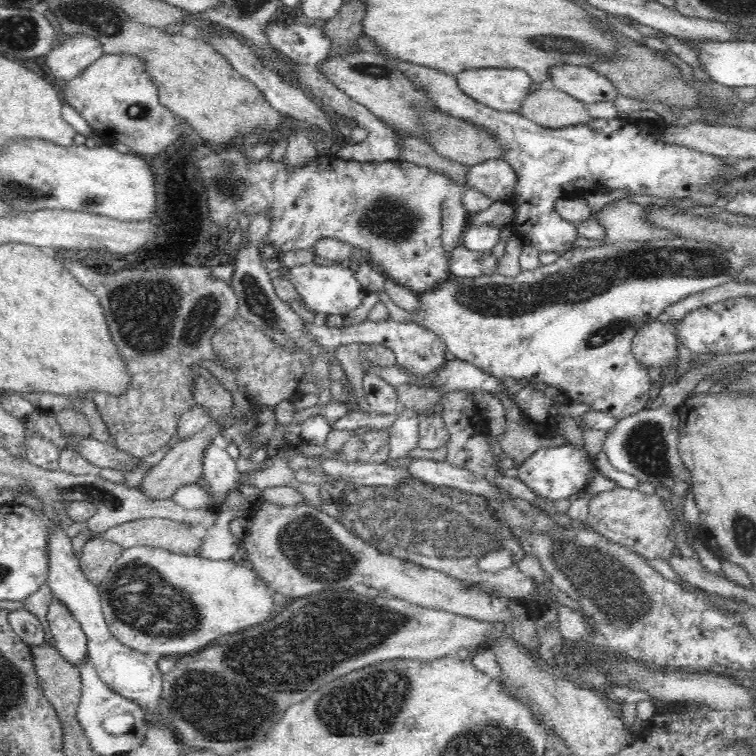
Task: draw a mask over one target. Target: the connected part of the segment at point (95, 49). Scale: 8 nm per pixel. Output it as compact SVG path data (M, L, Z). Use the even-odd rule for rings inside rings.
M88 34L66 36L59 47L46 55L46 68L55 80L65 84L104 55L104 43L100 39Z

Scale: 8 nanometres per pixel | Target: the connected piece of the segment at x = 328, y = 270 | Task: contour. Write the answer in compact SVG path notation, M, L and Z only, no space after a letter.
M314 262L294 266L287 272L288 281L294 285L300 295L304 305L316 313L328 315L345 316L347 312L354 310L362 304L367 293L366 288L362 287L362 282L356 278L355 265L344 263L343 266L318 266Z

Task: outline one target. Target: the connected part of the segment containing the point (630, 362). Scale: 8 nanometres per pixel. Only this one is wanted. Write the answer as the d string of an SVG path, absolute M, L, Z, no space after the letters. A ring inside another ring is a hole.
M666 237L661 239L652 239L645 241L629 240L629 241L606 241L602 246L594 246L594 248L579 248L574 247L572 250L566 251L558 260L552 264L542 264L534 270L522 270L516 276L502 276L502 274L494 274L491 276L477 277L476 279L468 279L460 277L458 280L448 280L442 282L438 288L430 293L424 293L421 298L423 308L422 313L411 312L414 315L414 320L420 325L430 328L438 337L447 345L447 350L455 355L456 359L469 362L480 368L484 372L500 379L503 376L509 376L514 379L526 378L530 383L544 382L552 385L560 392L567 394L569 402L578 402L591 407L591 411L608 412L618 419L624 419L628 416L633 416L645 409L645 405L649 400L650 376L647 368L636 360L632 353L633 339L637 333L645 328L646 324L657 320L658 316L672 306L674 302L714 288L720 284L731 282L734 274L742 272L742 269L752 264L752 260L748 260L745 254L739 254L733 250L724 250L723 247L713 246L706 242L696 242L695 240L683 240L677 237Z

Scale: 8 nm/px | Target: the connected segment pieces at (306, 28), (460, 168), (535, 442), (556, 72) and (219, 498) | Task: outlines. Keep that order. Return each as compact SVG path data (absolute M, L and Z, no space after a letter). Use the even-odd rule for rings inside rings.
M266 21L262 29L268 44L298 65L318 66L332 54L334 39L326 35L320 23Z
M414 134L402 135L402 159L444 174L464 189L468 187L468 172L470 172L471 166L439 155L423 139L415 138Z
M498 392L496 395L501 399L506 413L505 418L509 422L499 444L504 456L512 458L516 467L520 466L524 460L528 460L536 450L544 445L570 445L570 440L564 439L561 435L540 435L533 428L524 429L525 420L521 417L520 408L516 405L512 395L504 392Z
M565 65L550 70L552 86L581 100L586 105L594 102L614 102L619 92L608 77L595 72L594 68Z
M214 443L206 448L201 480L207 486L207 490L211 492L216 512L219 512L219 509L226 504L230 494L240 488L241 474L238 471L236 460L228 454L226 449L218 447Z

